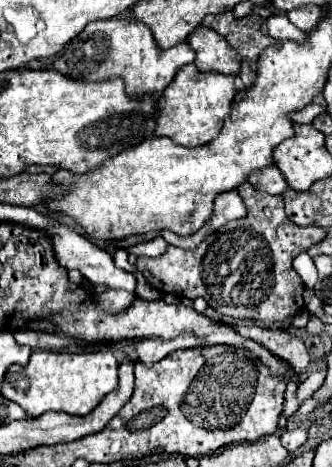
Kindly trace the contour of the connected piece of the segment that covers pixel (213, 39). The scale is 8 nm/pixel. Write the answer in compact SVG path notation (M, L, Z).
M197 27L189 37L187 43L197 53L195 67L203 73L223 73L223 75L239 75L243 57L215 31L205 27Z

